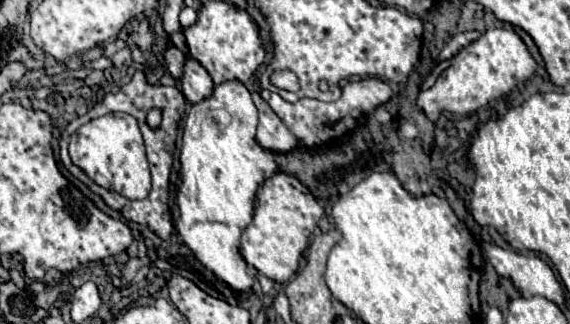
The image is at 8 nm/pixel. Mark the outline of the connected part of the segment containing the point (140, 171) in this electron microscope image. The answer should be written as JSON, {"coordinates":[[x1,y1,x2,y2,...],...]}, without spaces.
{"coordinates":[[106,114,80,126,70,140,70,156,96,184,120,192,130,200,142,200,150,192,150,170,136,118,130,114]]}

